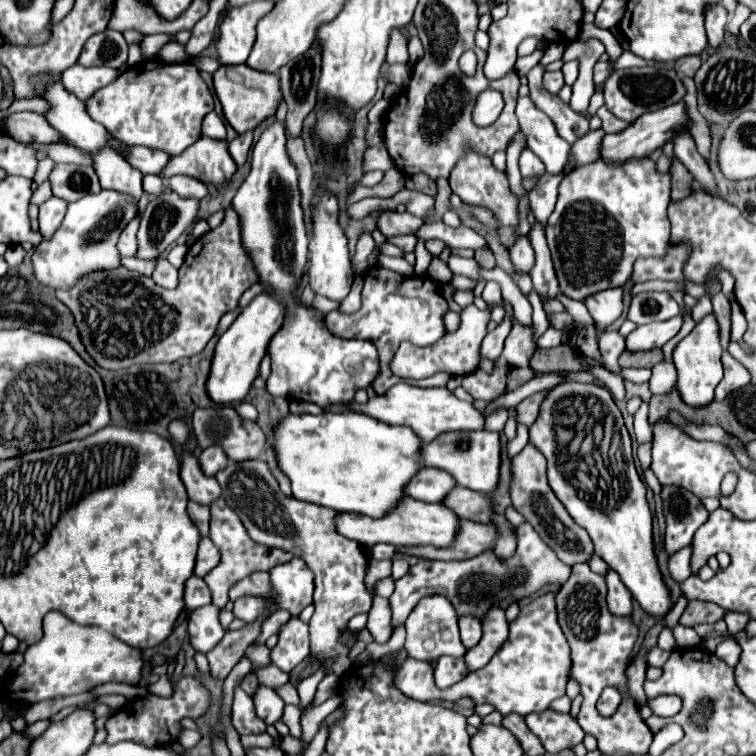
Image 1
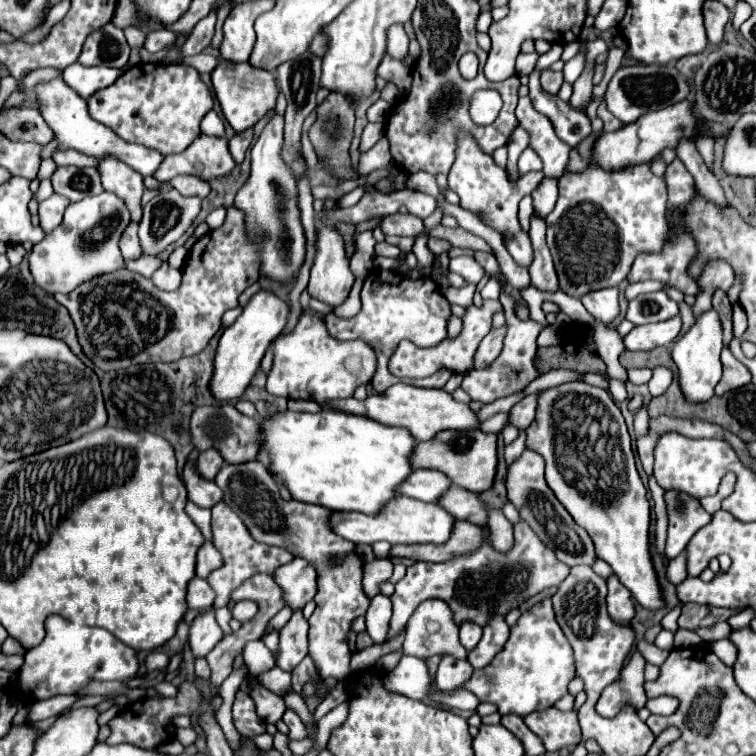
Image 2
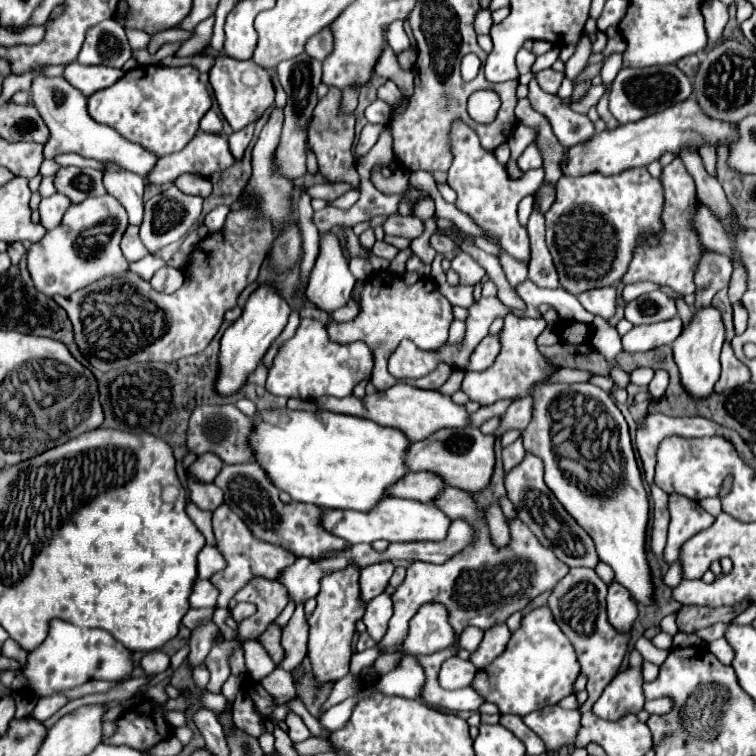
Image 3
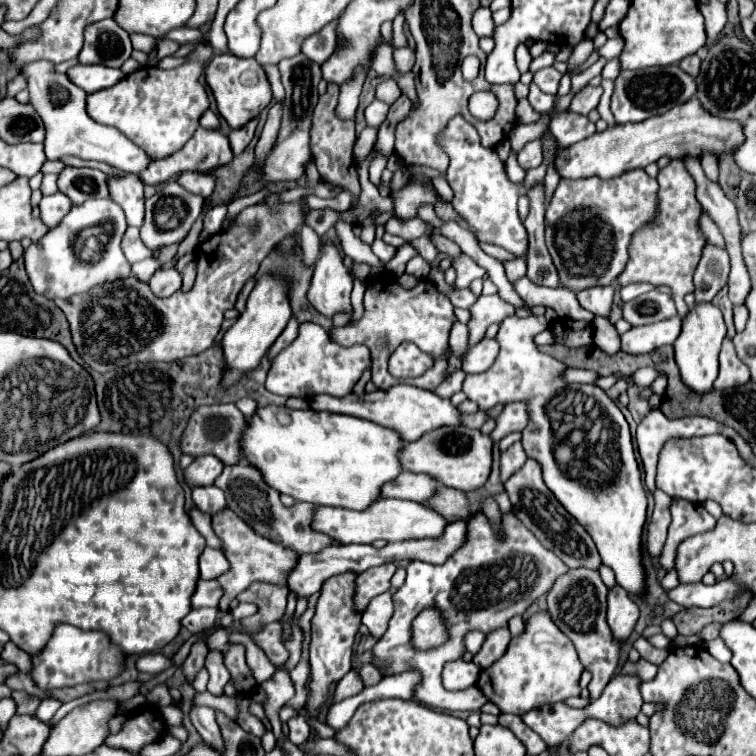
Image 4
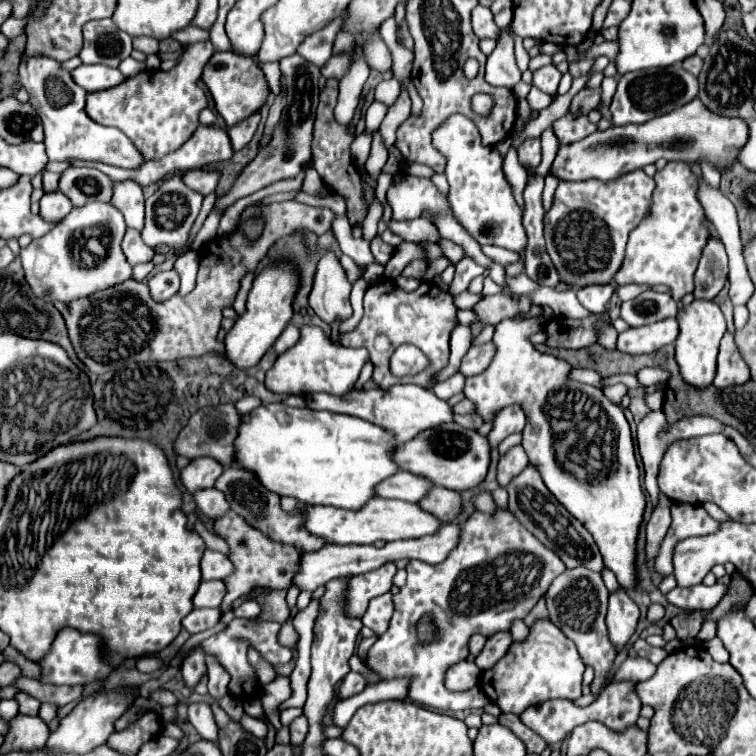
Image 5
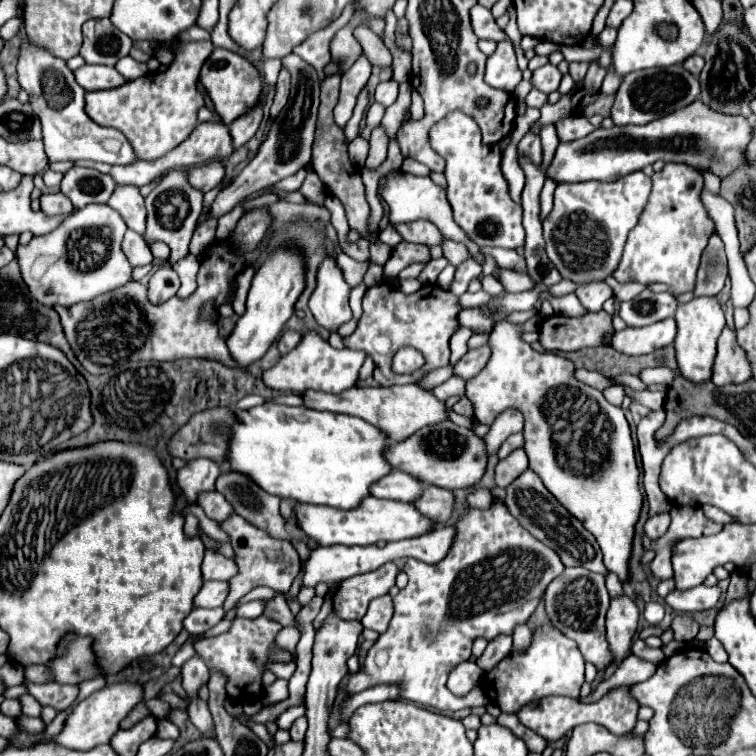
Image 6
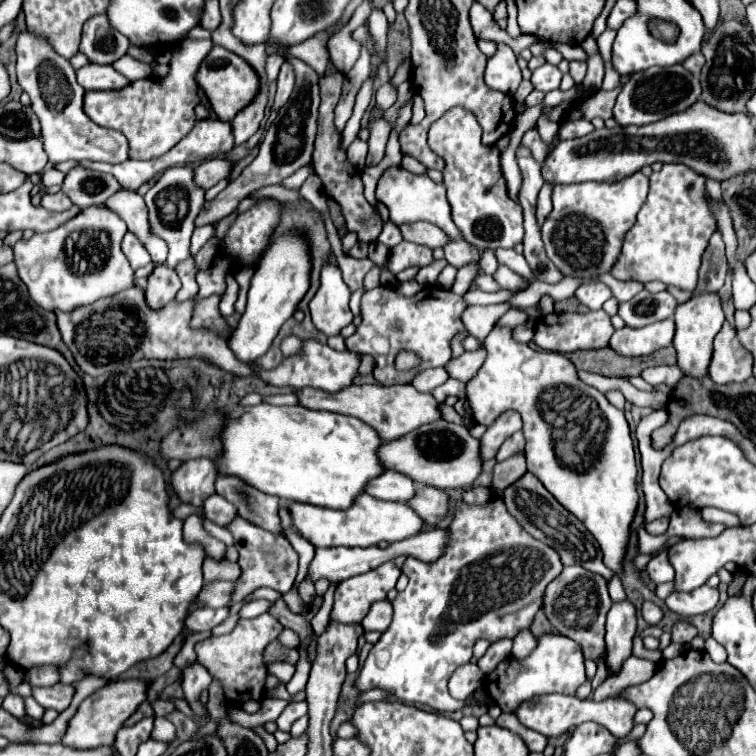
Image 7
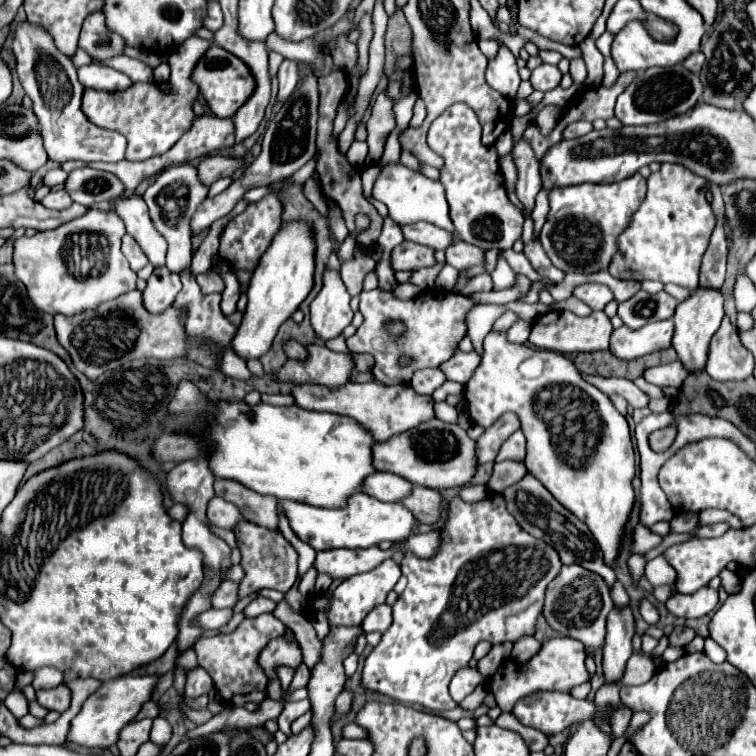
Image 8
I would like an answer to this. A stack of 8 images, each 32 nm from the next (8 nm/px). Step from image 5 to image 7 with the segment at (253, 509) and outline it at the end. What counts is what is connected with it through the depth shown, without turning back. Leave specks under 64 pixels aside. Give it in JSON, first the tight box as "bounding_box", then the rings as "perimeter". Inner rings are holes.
{"bounding_box":[216,476,282,534],"perimeter":[[[232,476],[216,478],[216,494],[226,498],[228,502],[232,502],[244,520],[248,520],[264,530],[282,534],[276,496],[256,492],[254,488],[248,488],[242,480],[234,480]]]}

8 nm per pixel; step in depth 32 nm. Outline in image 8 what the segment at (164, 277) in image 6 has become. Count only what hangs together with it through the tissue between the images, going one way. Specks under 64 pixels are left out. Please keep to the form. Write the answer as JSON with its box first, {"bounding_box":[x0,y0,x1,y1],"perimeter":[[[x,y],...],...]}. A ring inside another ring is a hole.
{"bounding_box":[142,266,182,314],"perimeter":[[[166,266],[156,268],[142,292],[142,304],[150,314],[162,314],[174,304],[174,298],[180,292],[180,288],[182,282],[176,272],[170,272]]]}

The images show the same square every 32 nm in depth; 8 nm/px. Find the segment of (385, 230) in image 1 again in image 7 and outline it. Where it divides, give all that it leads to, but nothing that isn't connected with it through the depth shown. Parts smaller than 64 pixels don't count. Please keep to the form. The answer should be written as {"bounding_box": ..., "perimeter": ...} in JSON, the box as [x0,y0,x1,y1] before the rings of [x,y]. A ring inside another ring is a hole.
{"bounding_box":[400,222,450,248],"perimeter":[[[414,222],[414,224],[402,224],[400,232],[404,236],[404,240],[408,242],[416,242],[416,244],[424,244],[428,248],[444,248],[450,238],[444,230],[436,228],[430,222]]]}

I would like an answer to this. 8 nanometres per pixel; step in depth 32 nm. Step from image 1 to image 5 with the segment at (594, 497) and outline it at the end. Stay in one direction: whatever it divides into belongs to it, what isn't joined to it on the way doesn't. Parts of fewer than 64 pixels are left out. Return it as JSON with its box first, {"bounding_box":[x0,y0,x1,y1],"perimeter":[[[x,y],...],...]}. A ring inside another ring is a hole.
{"bounding_box":[464,316,646,588],"perimeter":[[[542,316],[526,318],[526,320],[508,318],[496,324],[496,330],[492,336],[496,354],[484,372],[472,378],[466,378],[464,394],[468,400],[476,404],[476,414],[484,422],[492,422],[492,418],[506,406],[512,406],[512,404],[522,406],[526,414],[524,450],[530,462],[536,466],[546,488],[556,496],[556,500],[574,518],[578,518],[584,524],[584,528],[594,536],[602,552],[604,566],[616,574],[620,586],[632,588],[636,584],[636,570],[634,570],[636,536],[642,522],[646,496],[640,486],[640,470],[634,458],[634,444],[632,444],[628,420],[624,418],[622,408],[612,404],[602,394],[600,388],[570,380],[568,374],[572,366],[566,360],[556,358],[552,354],[542,354],[528,342],[530,334],[540,332],[540,324],[544,324]]]}

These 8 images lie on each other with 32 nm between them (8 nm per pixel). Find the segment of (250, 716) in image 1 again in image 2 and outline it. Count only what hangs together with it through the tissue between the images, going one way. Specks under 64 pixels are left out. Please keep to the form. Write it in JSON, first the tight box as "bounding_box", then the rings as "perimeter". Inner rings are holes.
{"bounding_box":[232,690,266,736],"perimeter":[[[242,690],[236,694],[232,714],[234,714],[234,726],[242,736],[258,736],[266,732],[264,720],[260,720],[260,716],[256,714],[252,698]]]}

